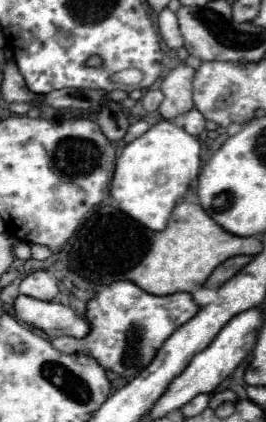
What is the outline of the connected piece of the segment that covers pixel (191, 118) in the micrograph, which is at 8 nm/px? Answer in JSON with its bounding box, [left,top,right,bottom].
[183,109,205,135]

